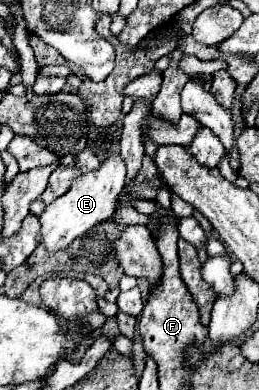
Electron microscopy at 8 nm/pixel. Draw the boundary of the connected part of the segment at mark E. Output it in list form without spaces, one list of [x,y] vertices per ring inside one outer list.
[[[109,155],[107,161],[101,163],[101,167],[93,173],[85,173],[73,181],[69,191],[61,197],[57,197],[53,203],[45,207],[45,211],[39,215],[39,243],[47,251],[61,251],[67,249],[79,235],[87,233],[91,227],[107,221],[115,209],[117,209],[117,197],[125,187],[125,165],[119,159],[119,155]]]

